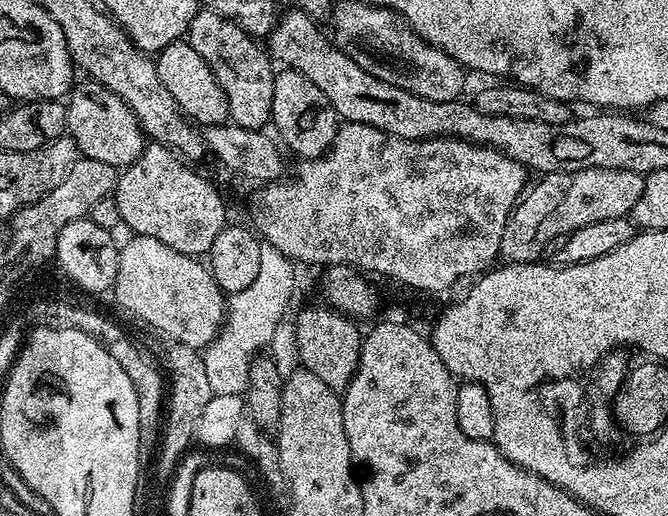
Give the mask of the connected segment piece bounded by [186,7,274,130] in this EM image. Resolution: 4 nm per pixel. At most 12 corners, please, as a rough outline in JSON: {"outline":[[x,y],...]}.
{"outline":[[201,7],[186,39],[231,123],[269,127],[274,64],[242,26]]}

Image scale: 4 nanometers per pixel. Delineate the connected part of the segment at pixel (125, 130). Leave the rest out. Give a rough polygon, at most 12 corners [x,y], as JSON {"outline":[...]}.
{"outline":[[84,82],[65,105],[66,132],[111,170],[143,154],[138,118],[108,88]]}

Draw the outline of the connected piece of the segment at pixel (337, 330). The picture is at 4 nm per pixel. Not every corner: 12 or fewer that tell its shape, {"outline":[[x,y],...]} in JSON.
{"outline":[[331,306],[296,316],[296,352],[343,394],[360,362],[362,328]]}

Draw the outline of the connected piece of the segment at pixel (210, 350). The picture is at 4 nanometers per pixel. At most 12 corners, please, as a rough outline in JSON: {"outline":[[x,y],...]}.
{"outline":[[261,241],[253,285],[227,299],[202,352],[214,392],[248,387],[296,288],[295,263]]}

